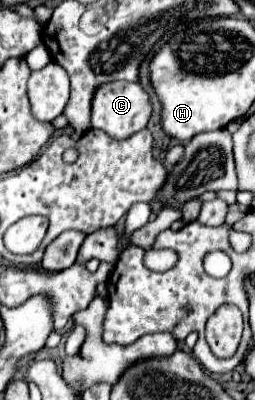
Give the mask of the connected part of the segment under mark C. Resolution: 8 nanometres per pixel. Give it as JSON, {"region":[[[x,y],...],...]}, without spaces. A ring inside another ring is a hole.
{"region":[[[121,80],[107,82],[107,84],[101,84],[93,94],[93,100],[91,100],[91,126],[107,132],[111,138],[125,140],[125,138],[133,136],[135,132],[139,132],[147,126],[149,116],[151,116],[149,96],[135,82],[121,82]]]}

